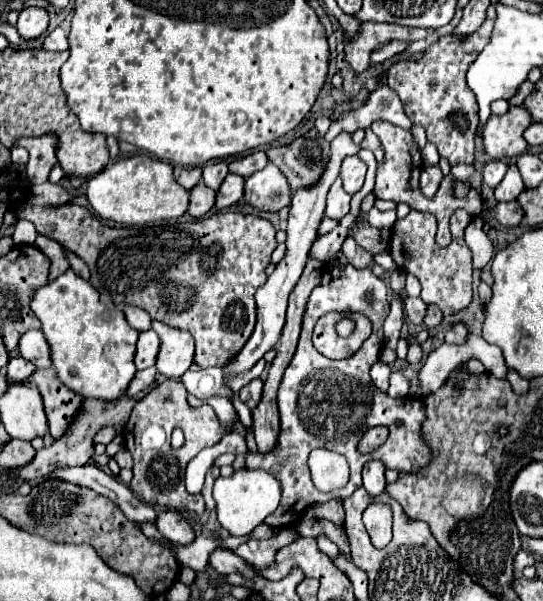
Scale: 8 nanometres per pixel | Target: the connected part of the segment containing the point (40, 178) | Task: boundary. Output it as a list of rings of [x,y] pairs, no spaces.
[[[46,133],[42,137],[28,137],[18,141],[20,147],[26,147],[30,153],[28,177],[33,184],[42,184],[48,180],[52,167],[58,163],[56,151],[58,151],[58,137],[52,133]]]

